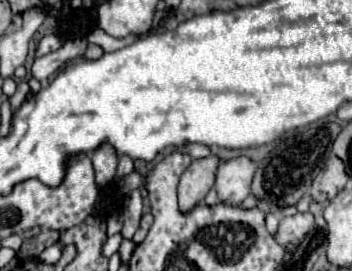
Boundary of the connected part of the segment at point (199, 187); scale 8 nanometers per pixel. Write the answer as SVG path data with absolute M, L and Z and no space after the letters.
M208 156L206 160L194 160L190 168L186 168L178 186L178 208L182 214L202 204L204 196L214 186L216 168L218 168L216 156Z

